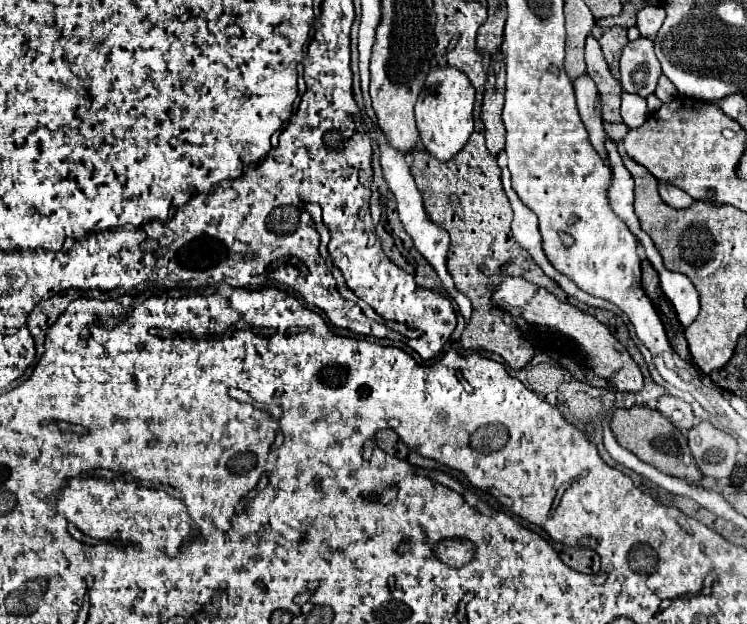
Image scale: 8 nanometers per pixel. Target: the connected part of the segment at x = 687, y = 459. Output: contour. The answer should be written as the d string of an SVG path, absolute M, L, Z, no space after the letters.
M634 405L630 409L616 409L610 419L610 429L612 429L618 445L632 451L638 459L646 461L648 465L652 465L668 475L686 479L690 483L700 483L702 473L698 473L698 467L694 465L686 437L660 411L650 409L646 405Z

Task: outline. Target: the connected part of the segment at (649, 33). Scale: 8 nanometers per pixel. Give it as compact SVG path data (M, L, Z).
M644 7L638 11L638 31L642 37L654 37L660 29L660 25L664 23L664 9L662 7Z

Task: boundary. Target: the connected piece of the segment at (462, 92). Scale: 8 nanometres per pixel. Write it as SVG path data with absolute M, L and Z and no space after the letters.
M432 67L426 75L426 83L416 101L416 125L422 137L424 147L438 157L440 161L448 161L466 145L474 121L472 121L472 107L474 107L474 87L466 73L456 67Z

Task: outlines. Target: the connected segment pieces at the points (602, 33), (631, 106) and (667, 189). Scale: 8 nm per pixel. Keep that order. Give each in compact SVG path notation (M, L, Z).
M594 27L592 35L598 39L602 53L610 65L610 73L618 79L620 71L618 71L618 61L620 61L620 53L628 43L626 37L626 29L624 27L612 27L612 29L602 29L602 27Z
M624 93L622 95L622 109L620 109L623 122L629 128L636 128L642 125L648 119L648 107L646 107L646 99L638 97L638 95L630 95Z
M658 183L658 191L660 191L662 201L668 203L670 207L674 207L674 209L686 209L694 203L694 199L688 193L682 193L682 189L678 189L678 187Z

